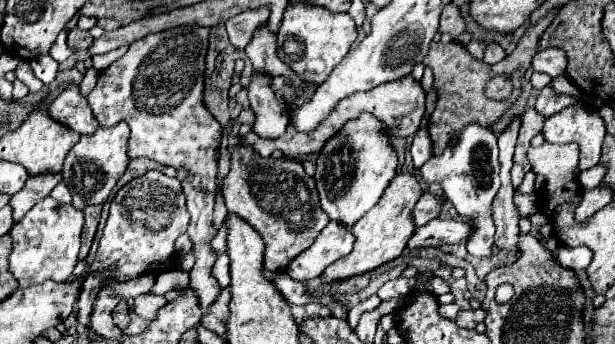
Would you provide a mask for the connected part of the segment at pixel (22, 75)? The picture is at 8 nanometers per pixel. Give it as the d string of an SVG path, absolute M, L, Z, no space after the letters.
M20 59L20 63L18 63L18 67L16 67L16 77L34 93L34 91L38 91L40 87L42 87L42 81L40 79L36 79L36 75L32 73L32 67L30 67L30 61L24 61L24 59Z

